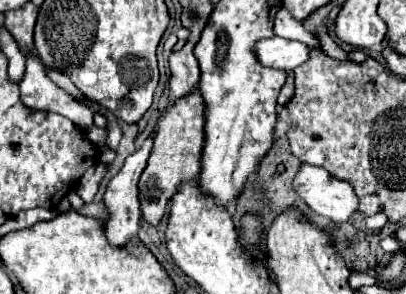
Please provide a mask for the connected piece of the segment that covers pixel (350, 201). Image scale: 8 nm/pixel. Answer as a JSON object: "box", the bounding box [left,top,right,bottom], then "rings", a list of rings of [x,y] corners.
{"box":[293,164,357,222],"rings":[[[303,164],[293,188],[305,204],[333,222],[347,222],[357,212],[357,196],[349,182],[331,176],[325,168]]]}

